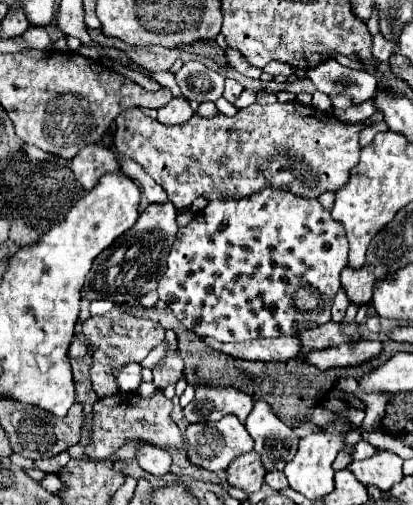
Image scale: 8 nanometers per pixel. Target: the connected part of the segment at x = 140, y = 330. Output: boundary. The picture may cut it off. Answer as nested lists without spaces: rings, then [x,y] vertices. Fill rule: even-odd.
[[[114,308],[104,316],[92,316],[82,324],[82,334],[92,348],[92,366],[90,366],[90,380],[98,398],[108,398],[118,394],[118,382],[114,370],[122,370],[130,362],[140,362],[148,356],[148,352],[164,340],[166,330],[154,324],[148,318],[138,318],[122,308]]]

